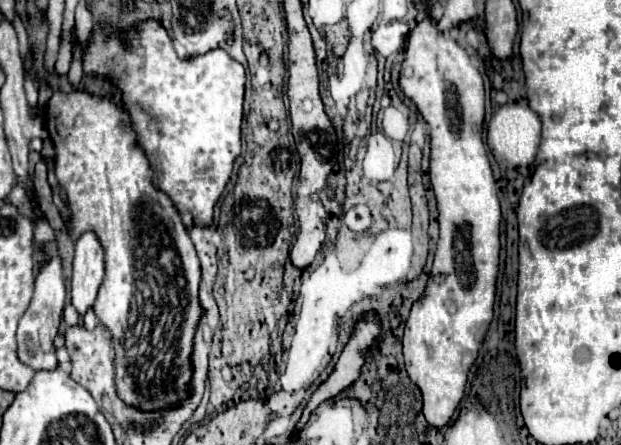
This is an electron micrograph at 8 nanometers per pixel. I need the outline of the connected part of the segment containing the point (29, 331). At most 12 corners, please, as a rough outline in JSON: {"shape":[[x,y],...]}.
{"shape":[[30,190],[34,242],[46,254],[18,324],[18,356],[58,366],[54,338],[66,286],[56,236]]}

